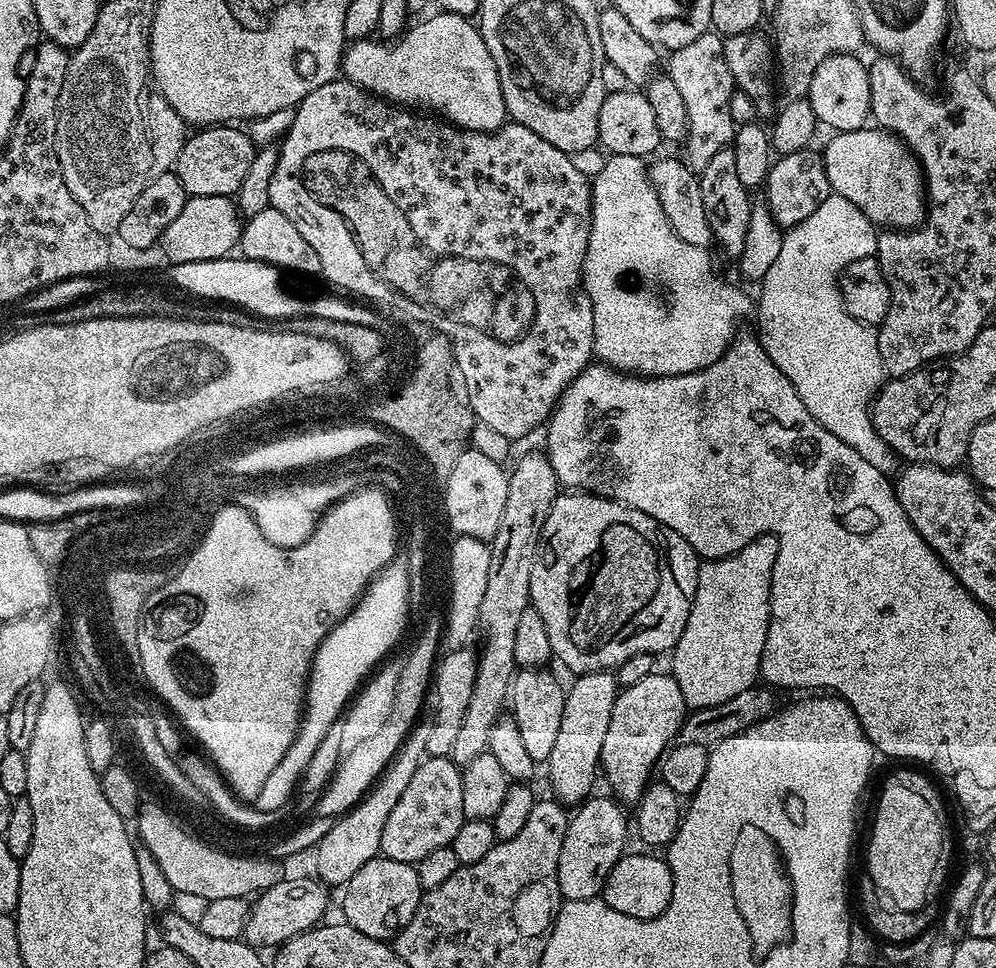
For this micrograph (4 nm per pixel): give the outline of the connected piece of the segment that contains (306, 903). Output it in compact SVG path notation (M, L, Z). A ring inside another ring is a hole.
M281 878L274 886L270 886L259 893L251 901L248 909L248 920L245 923L242 935L243 941L252 945L257 950L265 950L264 948L270 948L272 950L281 944L287 943L288 940L294 939L296 935L301 935L319 925L325 919L323 916L324 911L328 908L329 889L319 879L311 879L288 880L288 878Z

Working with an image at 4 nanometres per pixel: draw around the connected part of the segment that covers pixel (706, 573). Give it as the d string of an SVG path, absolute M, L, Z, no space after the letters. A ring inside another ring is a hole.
M772 533L760 535L742 550L726 559L703 561L700 565L694 606L670 659L671 675L682 690L685 705L691 709L708 708L729 701L755 685L759 677L762 650L769 629L769 602L771 600L773 567L780 553L780 540Z

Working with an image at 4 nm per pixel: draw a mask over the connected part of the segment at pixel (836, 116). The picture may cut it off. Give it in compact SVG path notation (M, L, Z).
M839 52L830 58L826 58L816 70L814 78L810 78L810 90L807 99L810 106L814 106L814 114L821 125L832 128L833 133L849 132L865 127L869 123L872 107L870 106L870 78L865 61L859 60L859 55Z

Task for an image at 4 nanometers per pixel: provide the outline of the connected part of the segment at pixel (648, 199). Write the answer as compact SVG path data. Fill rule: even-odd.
M630 154L609 155L608 161L600 168L592 185L592 225L590 226L590 242L584 259L584 289L590 298L590 306L594 306L594 346L595 359L605 360L608 364L616 364L617 369L627 370L632 374L655 374L658 376L677 376L690 374L718 362L722 354L731 346L738 335L736 319L744 316L752 308L752 300L736 284L727 284L720 276L712 273L712 262L708 258L708 248L690 246L690 242L682 242L678 234L674 234L674 226L666 222L666 214L662 214L662 202L658 202L658 194L654 194L654 186L648 177L645 161Z

